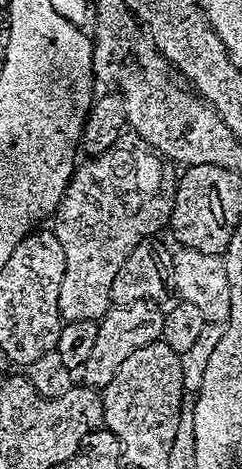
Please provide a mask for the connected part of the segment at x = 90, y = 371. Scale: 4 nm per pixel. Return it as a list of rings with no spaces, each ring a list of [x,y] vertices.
[[[140,299],[119,303],[108,309],[102,321],[99,322],[93,351],[81,370],[84,386],[106,387],[113,379],[113,375],[117,375],[119,365],[125,363],[125,359],[133,355],[133,351],[141,351],[141,347],[162,338],[164,310],[158,309],[153,302],[154,300],[151,299]]]

